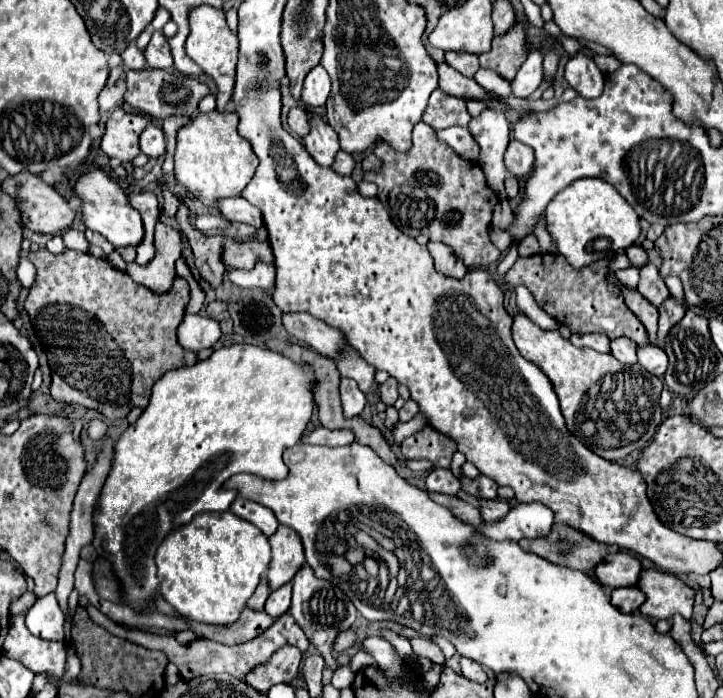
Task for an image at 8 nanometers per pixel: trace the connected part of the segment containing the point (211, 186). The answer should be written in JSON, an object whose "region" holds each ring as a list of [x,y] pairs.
{"region":[[[209,112],[209,114],[199,114],[193,118],[187,126],[183,126],[177,134],[177,152],[175,152],[175,178],[205,206],[217,208],[217,202],[221,198],[237,196],[243,192],[247,186],[247,180],[255,174],[257,170],[257,156],[251,150],[251,142],[237,132],[239,118],[235,112]]]}

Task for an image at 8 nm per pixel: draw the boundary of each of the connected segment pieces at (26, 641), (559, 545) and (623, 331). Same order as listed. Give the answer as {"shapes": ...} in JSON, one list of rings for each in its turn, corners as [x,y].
{"shapes":[[[[25,614],[11,616],[9,634],[3,644],[3,654],[7,658],[19,660],[21,664],[29,664],[29,670],[35,674],[51,674],[63,680],[65,644],[33,636],[29,628],[23,624],[23,620]]],[[[555,524],[553,530],[539,540],[519,540],[519,546],[553,564],[581,572],[593,570],[607,554],[619,552],[615,544],[597,544],[597,540],[591,540],[591,536],[567,524]]],[[[535,254],[529,258],[517,258],[513,268],[505,274],[505,282],[515,286],[525,286],[535,296],[537,304],[551,314],[559,324],[565,324],[573,334],[591,334],[601,332],[611,340],[619,336],[631,338],[637,346],[649,344],[647,330],[639,322],[639,318],[625,306],[621,290],[613,284],[605,282],[609,260],[599,260],[589,264],[589,268],[571,268],[567,260],[559,254]]]]}

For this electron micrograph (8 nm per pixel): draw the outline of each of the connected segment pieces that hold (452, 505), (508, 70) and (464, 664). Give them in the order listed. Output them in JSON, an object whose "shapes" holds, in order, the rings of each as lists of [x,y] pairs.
{"shapes":[[[[431,494],[431,498],[437,504],[449,508],[459,520],[463,520],[467,524],[473,524],[473,526],[481,526],[483,524],[483,518],[479,516],[479,508],[463,502],[461,498],[457,498],[457,496],[445,496],[445,494]]],[[[517,18],[515,28],[511,28],[507,36],[493,38],[493,48],[487,54],[481,54],[479,62],[483,68],[495,70],[505,80],[513,80],[515,72],[527,58],[523,44],[527,44],[527,22],[523,18]]],[[[461,658],[461,672],[465,678],[469,678],[473,682],[487,682],[487,674],[483,672],[483,668],[469,658]]]]}

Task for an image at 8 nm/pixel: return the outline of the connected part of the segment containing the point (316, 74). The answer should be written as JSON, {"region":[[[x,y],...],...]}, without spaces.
{"region":[[[315,66],[305,78],[301,96],[309,108],[319,108],[325,106],[329,98],[329,90],[331,90],[331,80],[327,76],[327,70],[323,66]]]}

